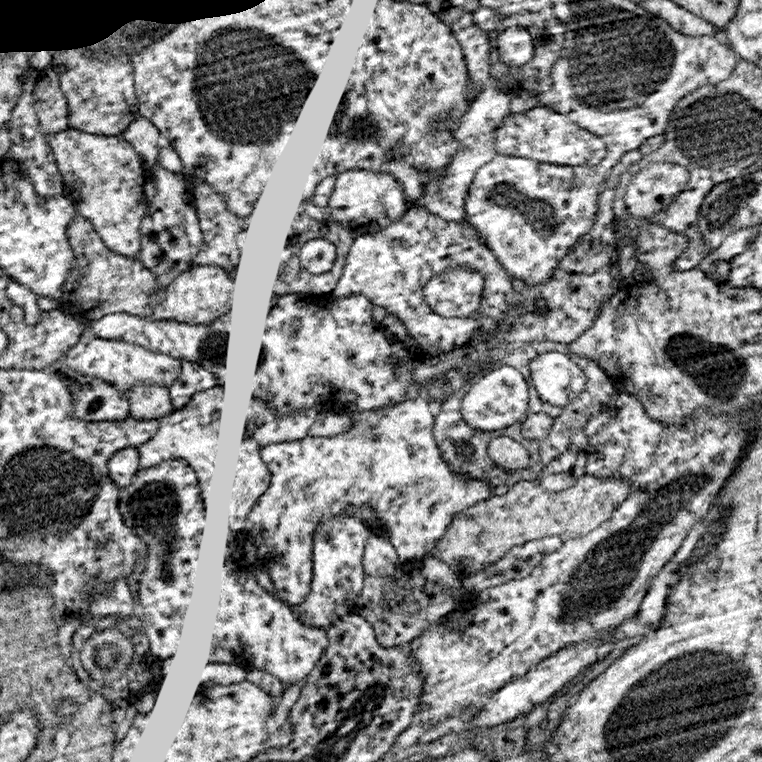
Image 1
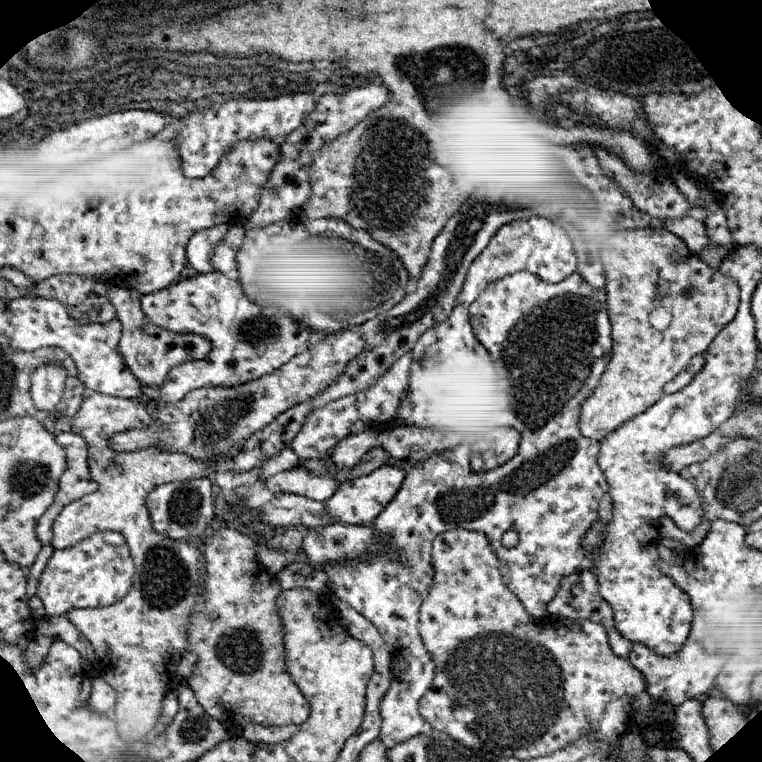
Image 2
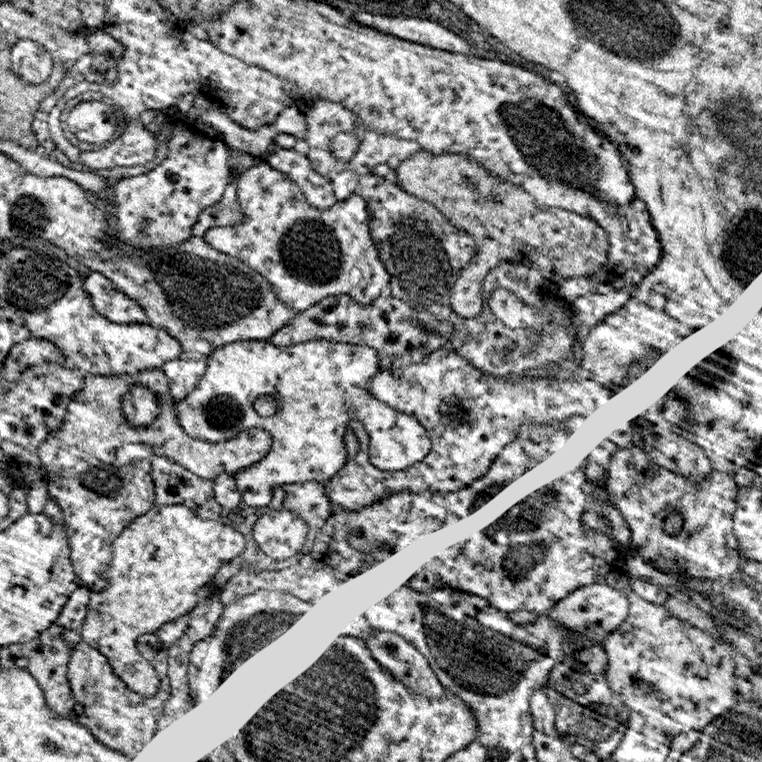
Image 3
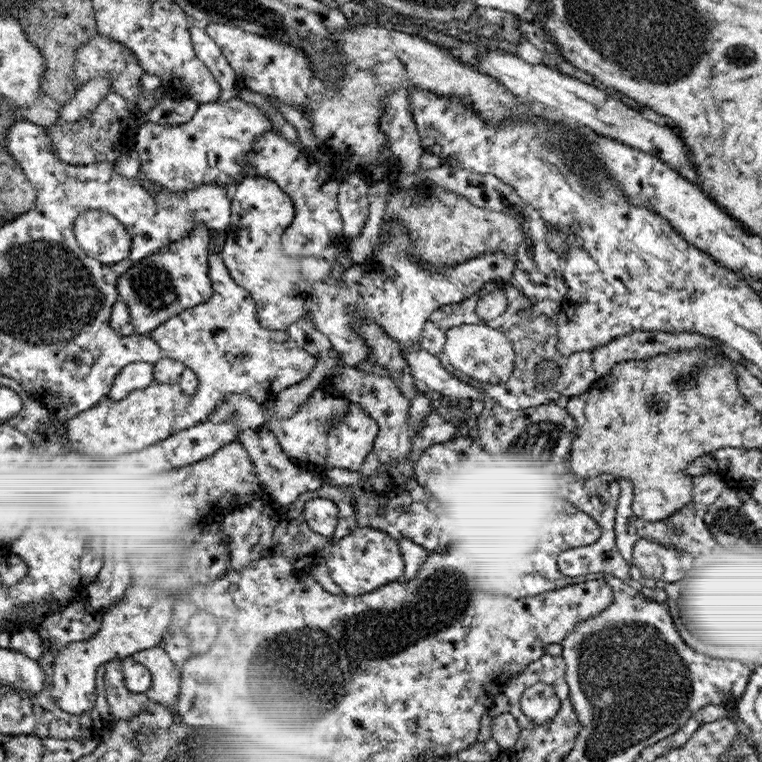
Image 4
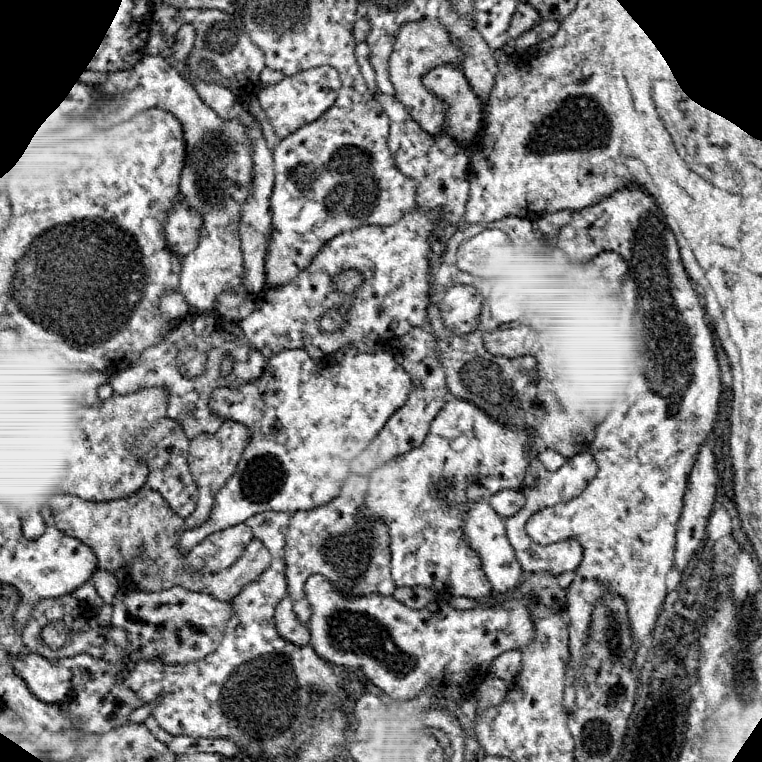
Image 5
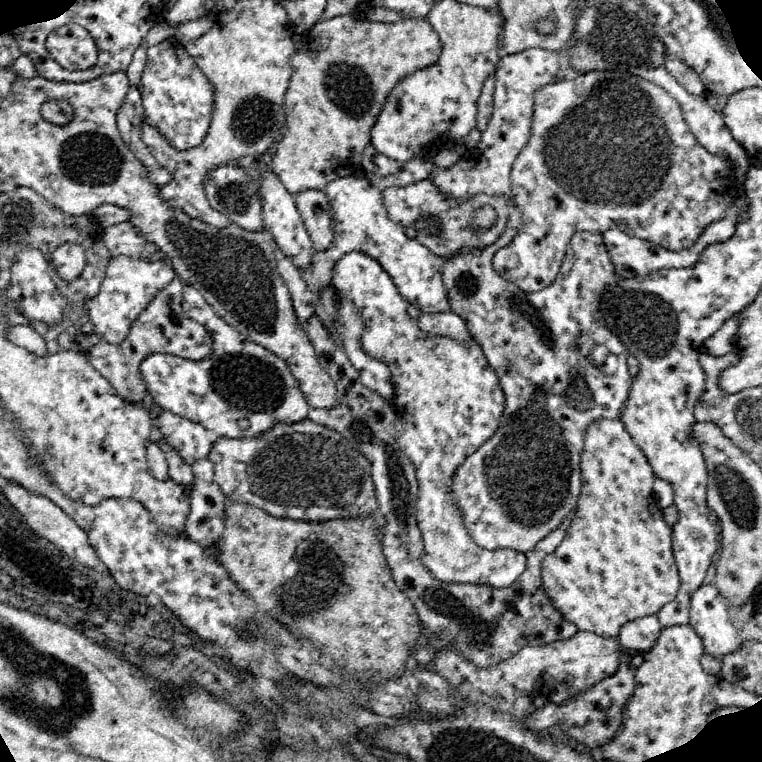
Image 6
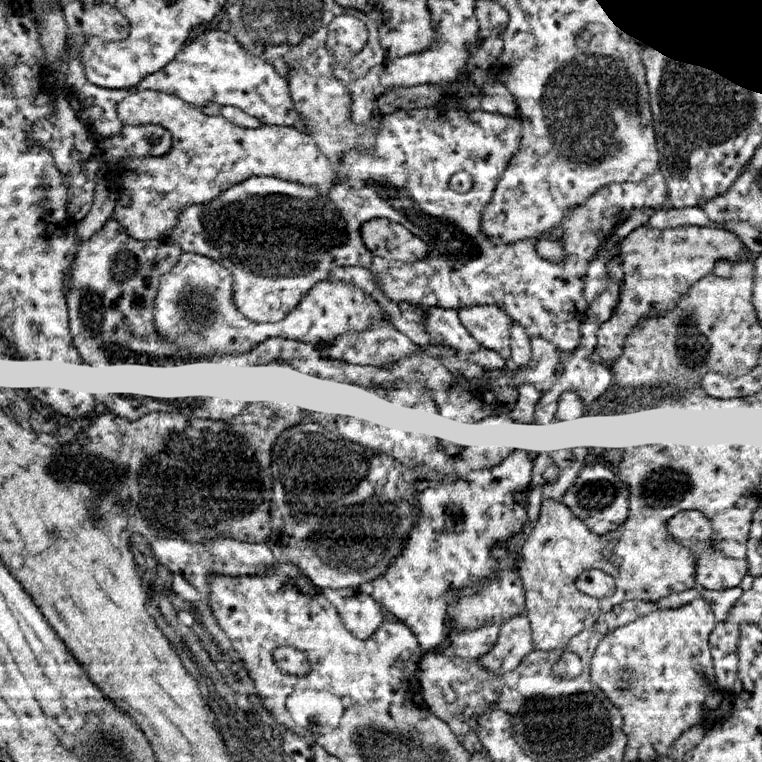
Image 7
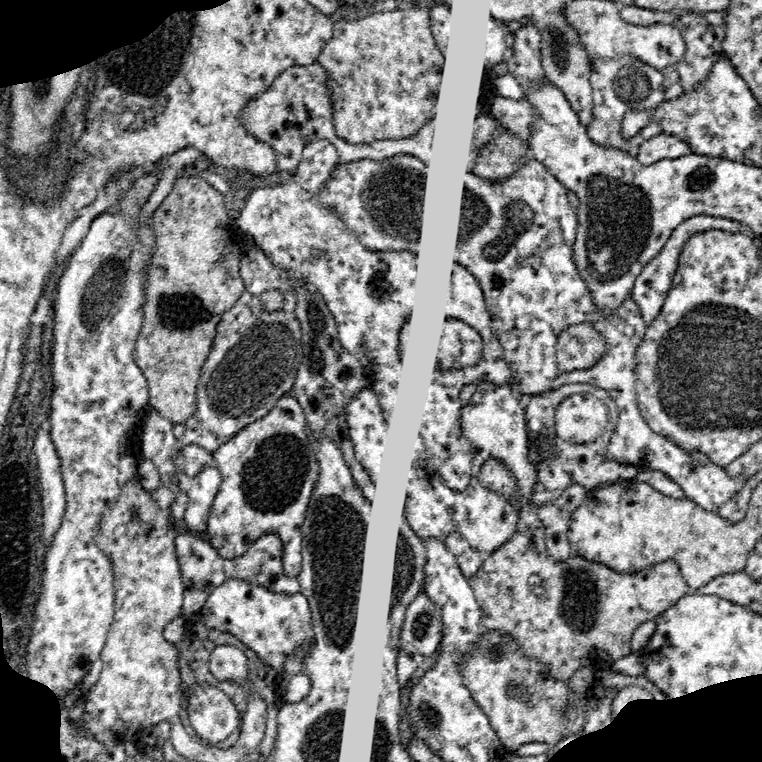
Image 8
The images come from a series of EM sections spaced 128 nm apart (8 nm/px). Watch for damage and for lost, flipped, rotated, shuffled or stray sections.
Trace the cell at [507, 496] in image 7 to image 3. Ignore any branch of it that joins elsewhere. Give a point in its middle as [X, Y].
[305, 254]

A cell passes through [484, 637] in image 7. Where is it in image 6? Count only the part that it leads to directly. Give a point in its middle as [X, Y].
[164, 326]

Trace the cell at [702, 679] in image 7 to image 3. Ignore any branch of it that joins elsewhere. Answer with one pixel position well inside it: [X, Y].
[202, 297]

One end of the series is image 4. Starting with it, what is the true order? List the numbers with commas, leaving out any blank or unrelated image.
4, 1, 5, 3, 8, 6, 2, 7

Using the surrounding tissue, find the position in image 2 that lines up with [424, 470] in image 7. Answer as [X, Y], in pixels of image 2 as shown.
[291, 380]

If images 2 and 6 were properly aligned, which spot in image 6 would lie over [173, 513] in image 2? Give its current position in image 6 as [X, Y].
[238, 180]

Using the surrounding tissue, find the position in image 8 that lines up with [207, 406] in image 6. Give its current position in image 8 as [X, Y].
[233, 490]

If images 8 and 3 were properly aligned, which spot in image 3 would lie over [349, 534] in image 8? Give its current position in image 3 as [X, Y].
[228, 303]

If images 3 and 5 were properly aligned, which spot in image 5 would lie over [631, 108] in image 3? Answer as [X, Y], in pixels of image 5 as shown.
[742, 315]

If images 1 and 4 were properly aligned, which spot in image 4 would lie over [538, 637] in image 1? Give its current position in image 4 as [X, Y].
[504, 113]

